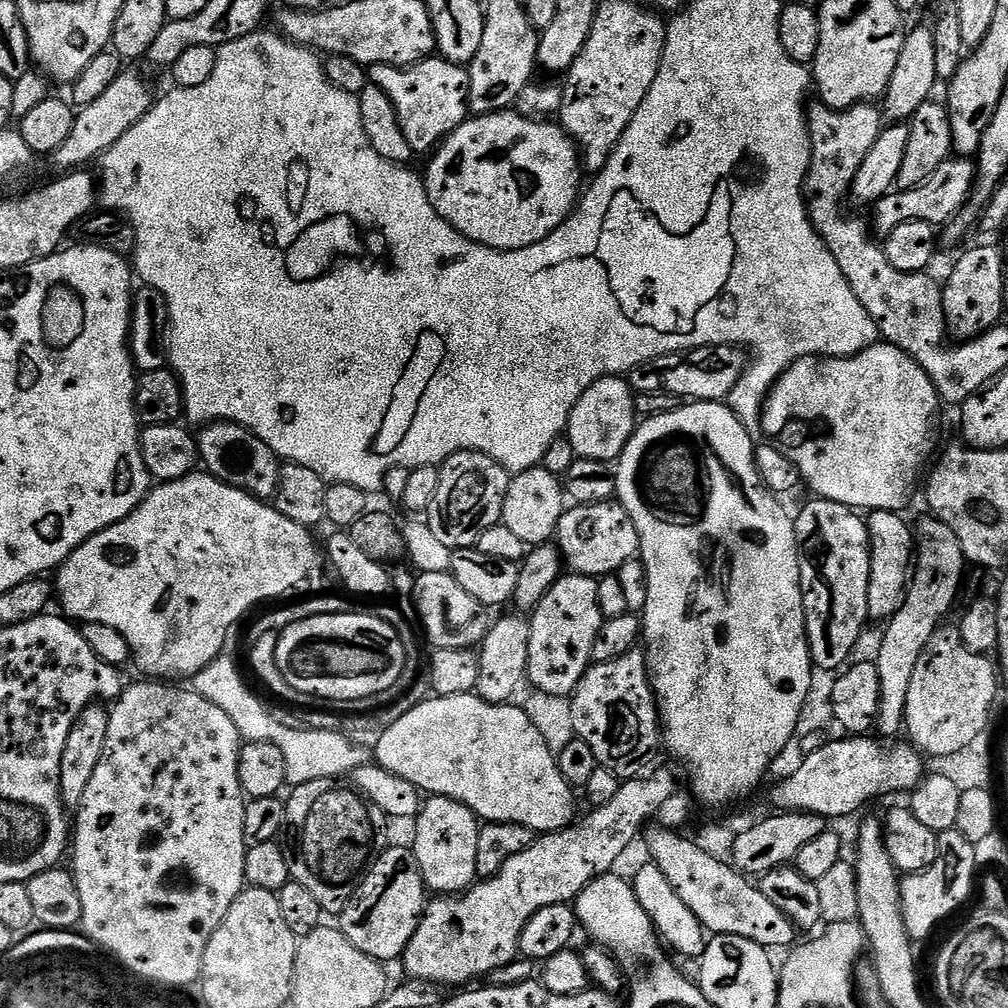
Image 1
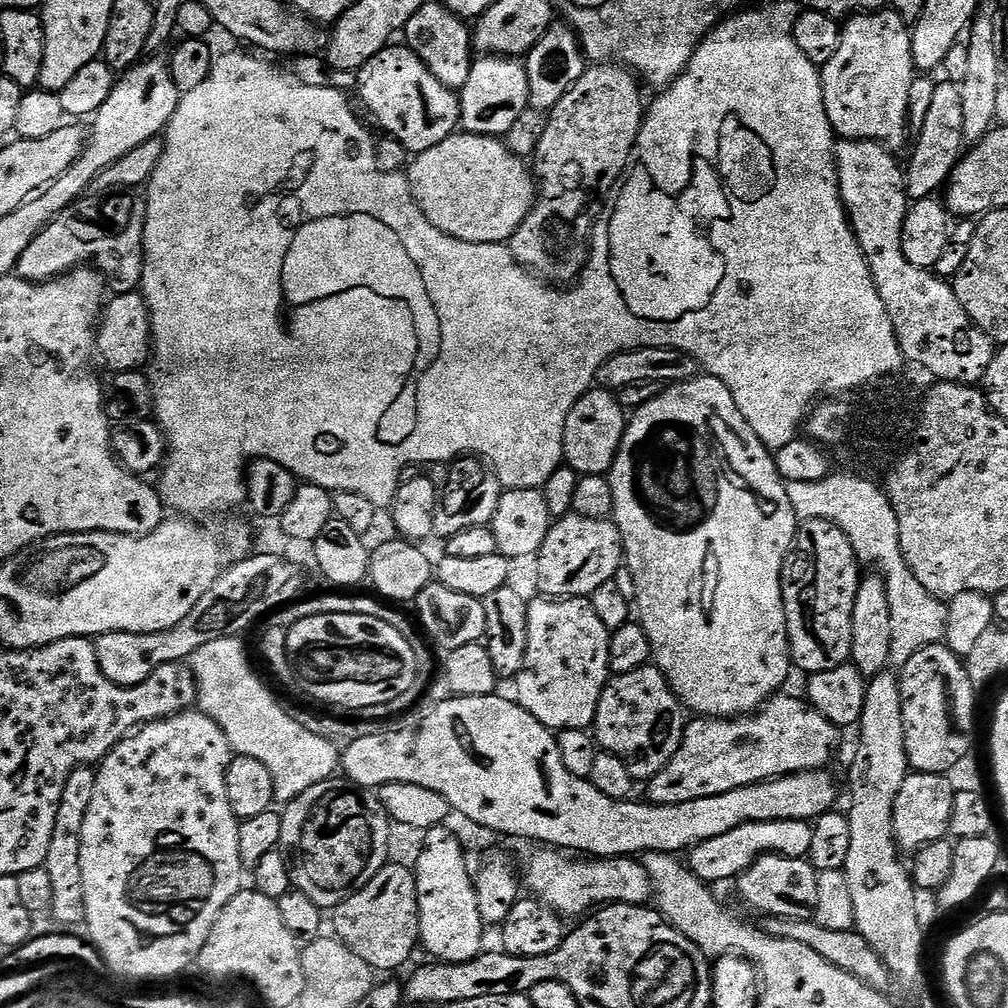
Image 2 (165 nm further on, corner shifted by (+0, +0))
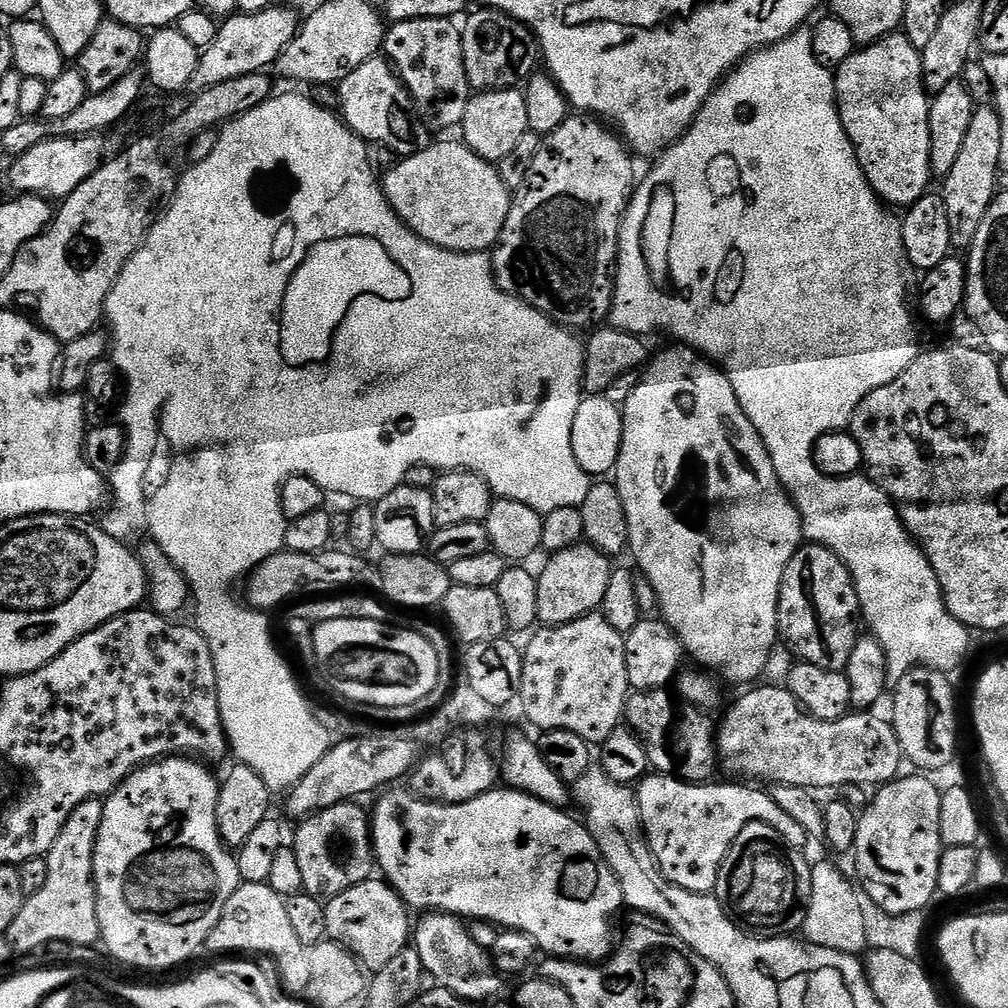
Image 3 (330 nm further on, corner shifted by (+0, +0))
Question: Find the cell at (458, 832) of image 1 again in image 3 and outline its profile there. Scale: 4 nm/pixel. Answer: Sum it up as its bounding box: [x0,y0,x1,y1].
[414,912,502,1002]

